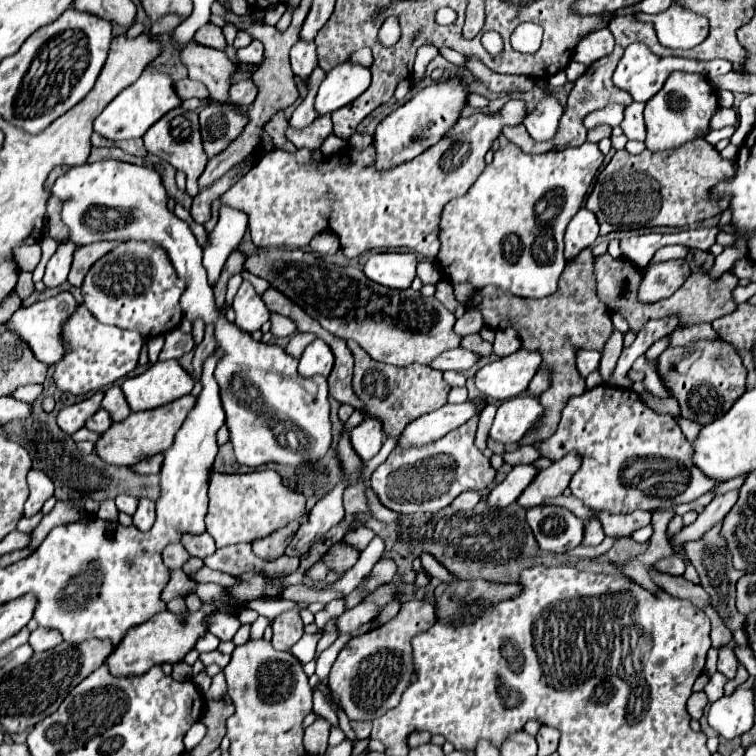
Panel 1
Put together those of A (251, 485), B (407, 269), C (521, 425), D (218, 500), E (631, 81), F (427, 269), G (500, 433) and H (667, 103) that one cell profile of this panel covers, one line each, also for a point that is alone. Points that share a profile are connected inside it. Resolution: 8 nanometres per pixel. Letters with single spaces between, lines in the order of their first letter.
A D
B
C G
E
F
H

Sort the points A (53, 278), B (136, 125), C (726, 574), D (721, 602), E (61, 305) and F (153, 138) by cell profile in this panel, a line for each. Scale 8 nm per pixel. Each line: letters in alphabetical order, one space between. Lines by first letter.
A
B
C D
E
F

